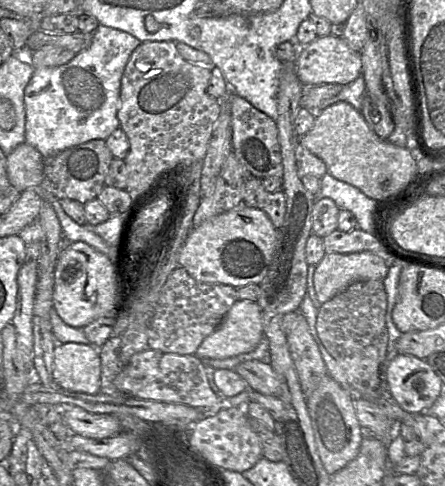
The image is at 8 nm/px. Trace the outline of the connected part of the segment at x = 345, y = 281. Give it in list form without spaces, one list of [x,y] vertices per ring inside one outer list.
[[[370,251],[326,253],[314,269],[316,299],[323,304],[355,282],[383,281],[388,269],[385,261]]]

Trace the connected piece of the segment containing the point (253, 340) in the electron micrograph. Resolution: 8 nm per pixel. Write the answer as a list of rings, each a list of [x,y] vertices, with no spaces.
[[[237,300],[217,328],[197,348],[199,359],[226,359],[253,351],[264,337],[263,323],[257,303]]]

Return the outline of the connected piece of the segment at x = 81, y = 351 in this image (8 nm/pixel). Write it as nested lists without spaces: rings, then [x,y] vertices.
[[[57,344],[54,352],[53,378],[62,389],[98,394],[101,391],[99,348],[91,344]]]

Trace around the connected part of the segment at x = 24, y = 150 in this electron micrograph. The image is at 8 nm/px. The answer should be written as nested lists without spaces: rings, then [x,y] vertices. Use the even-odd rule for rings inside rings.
[[[26,142],[7,155],[7,176],[19,191],[38,189],[43,181],[44,157]]]

